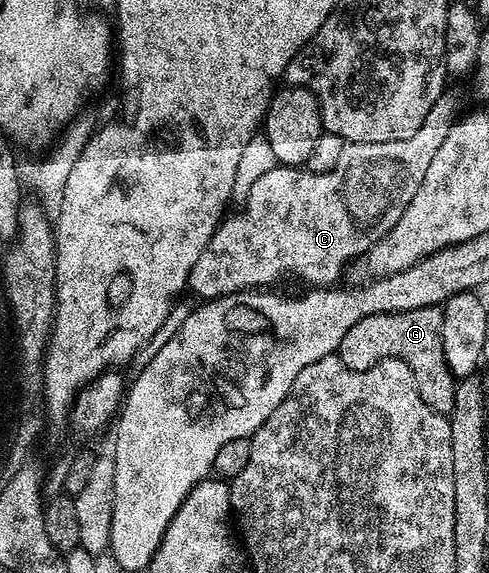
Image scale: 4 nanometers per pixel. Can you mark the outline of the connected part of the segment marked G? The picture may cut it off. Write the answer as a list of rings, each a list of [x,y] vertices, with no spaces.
[[[441,306],[415,308],[411,312],[398,314],[367,316],[357,321],[355,328],[351,328],[347,336],[343,336],[343,344],[339,344],[336,355],[352,370],[366,370],[385,358],[403,360],[415,376],[419,396],[423,396],[423,400],[435,412],[448,415],[452,408],[455,379],[443,356],[442,328]]]

